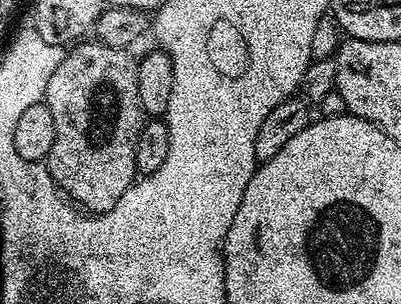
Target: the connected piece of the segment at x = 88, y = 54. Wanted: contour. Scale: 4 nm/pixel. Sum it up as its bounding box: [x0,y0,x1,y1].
[44,40,144,214]

